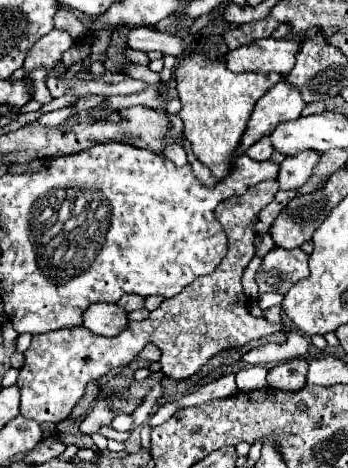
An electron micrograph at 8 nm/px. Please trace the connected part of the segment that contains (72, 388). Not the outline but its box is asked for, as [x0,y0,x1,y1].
[16,180,308,424]

